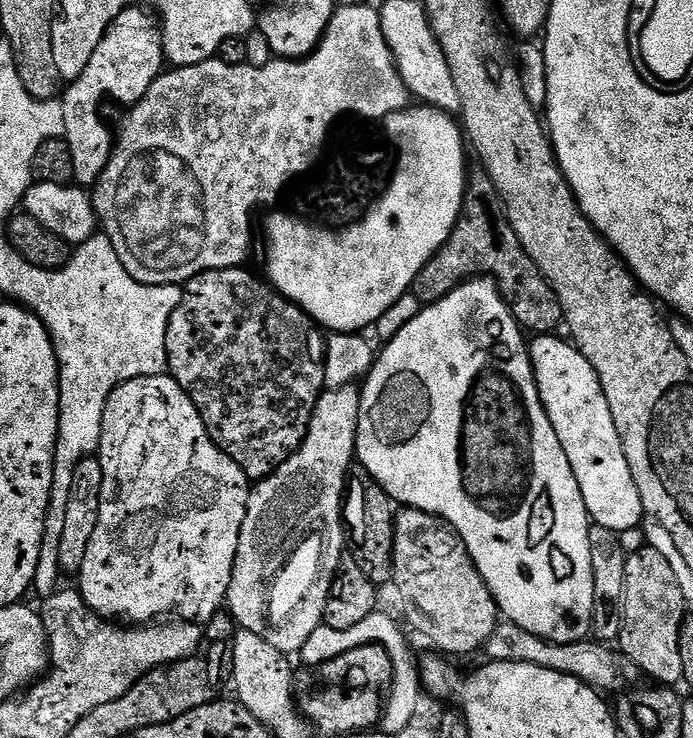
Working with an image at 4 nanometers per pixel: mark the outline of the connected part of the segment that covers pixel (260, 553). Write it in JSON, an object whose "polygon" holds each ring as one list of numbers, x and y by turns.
{"polygon":[[348,384,345,388,330,388,320,393,320,400,312,415,312,421,308,427,306,438,302,446,291,458,277,470,273,476,268,476,259,481,249,491,248,509,246,518,242,522,242,534,238,542,238,554,232,571,232,581,228,587,227,611,233,620,245,632,258,634,258,638,266,638,270,646,285,654,299,653,300,647,314,634,314,630,321,627,328,595,332,589,332,580,336,577,336,571,340,569,340,559,346,554,346,529,344,526,344,502,346,499,346,481,350,476,350,469,356,455,356,427,358,426,358,410,360,409,360,388,356,384]]}

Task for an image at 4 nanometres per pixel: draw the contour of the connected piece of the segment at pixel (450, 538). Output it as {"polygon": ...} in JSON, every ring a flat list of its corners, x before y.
{"polygon":[[401,507,396,513,394,526,394,588,397,588,412,603,417,612,416,624,441,648,441,653,464,656,476,652,487,645,498,623,496,600,490,594,482,574,474,566,462,538,453,530,451,524,434,514,426,514,417,508]]}

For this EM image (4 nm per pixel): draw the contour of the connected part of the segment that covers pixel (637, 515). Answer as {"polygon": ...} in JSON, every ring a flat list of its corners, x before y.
{"polygon":[[540,334,531,341,532,369,536,375,540,401,550,418,550,426,554,426,558,442,562,442,562,450,566,450,570,470,574,470,574,478,578,478,582,502,586,502,588,519,592,524,606,526,606,530,618,533,641,527,646,516,642,498,638,498,638,486,634,486,634,474,630,474,630,466,622,450,622,438,618,438,618,426,614,426,614,414,610,414,610,402,606,402,606,394,602,390,598,374,594,366,586,362,575,343,567,339,559,340,558,337,556,334]]}

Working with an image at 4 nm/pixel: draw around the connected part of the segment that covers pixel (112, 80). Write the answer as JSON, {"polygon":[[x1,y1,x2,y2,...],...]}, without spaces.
{"polygon":[[139,6,118,14,118,18,114,18,106,30,102,42,98,42,98,50,94,50,90,62,86,62,86,70,82,70,78,79,71,81,62,92,62,138,72,151,72,178,77,185,95,186,112,157,114,132,100,117,100,103,113,100,123,106,136,104,165,68,164,34,160,31,159,19,151,11]]}

